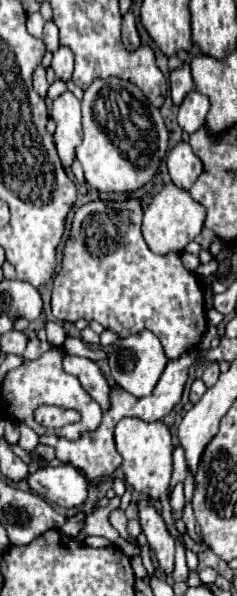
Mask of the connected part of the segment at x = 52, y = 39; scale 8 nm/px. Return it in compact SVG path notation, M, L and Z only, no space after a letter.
M46 23L44 33L42 33L42 41L44 41L46 49L52 51L52 53L60 47L60 43L58 43L58 27L54 23Z

